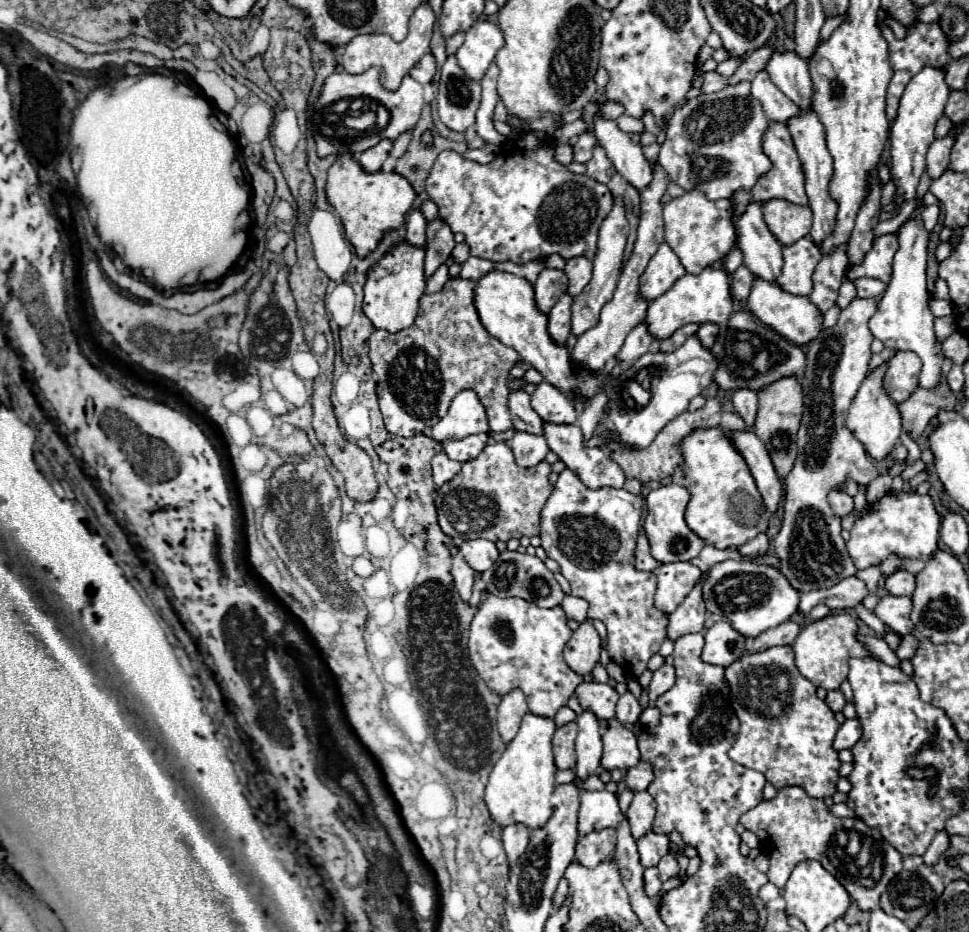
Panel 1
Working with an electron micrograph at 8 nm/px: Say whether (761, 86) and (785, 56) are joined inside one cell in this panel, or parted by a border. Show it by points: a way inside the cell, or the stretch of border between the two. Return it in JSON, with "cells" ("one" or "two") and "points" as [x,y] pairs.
{"cells":"two","points":[[764,71],[769,73],[773,84],[789,100],[792,100],[799,109]]}

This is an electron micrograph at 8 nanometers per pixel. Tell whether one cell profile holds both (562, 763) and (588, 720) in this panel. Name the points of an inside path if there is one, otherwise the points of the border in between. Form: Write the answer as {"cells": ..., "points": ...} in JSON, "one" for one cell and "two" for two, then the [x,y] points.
{"cells":"two","points":[[574,769],[577,763],[577,753],[575,744],[578,736],[578,726],[576,721]]}

